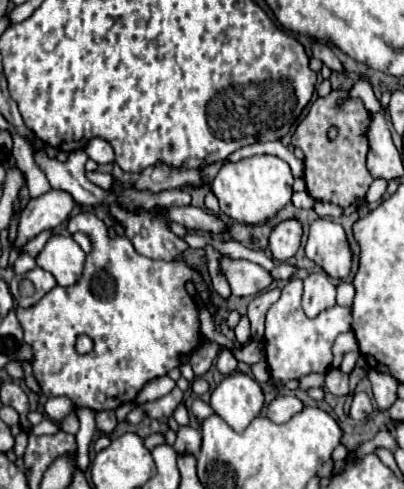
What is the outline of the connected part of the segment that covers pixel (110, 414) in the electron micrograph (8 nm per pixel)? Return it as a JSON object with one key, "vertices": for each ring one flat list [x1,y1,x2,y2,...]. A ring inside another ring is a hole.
{"vertices":[[102,410,96,414,96,426,102,434,112,434,116,424,118,424,118,420,116,420,114,410]]}

